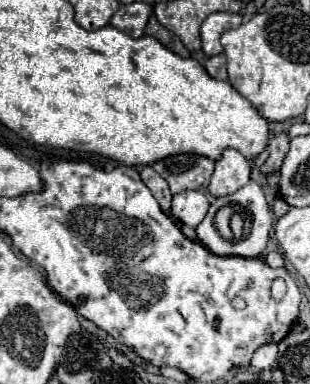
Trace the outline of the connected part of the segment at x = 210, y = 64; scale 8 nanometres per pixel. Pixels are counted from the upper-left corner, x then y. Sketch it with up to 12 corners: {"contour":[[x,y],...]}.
{"contour":[[225,54],[211,56],[205,70],[215,80],[227,80]]}

